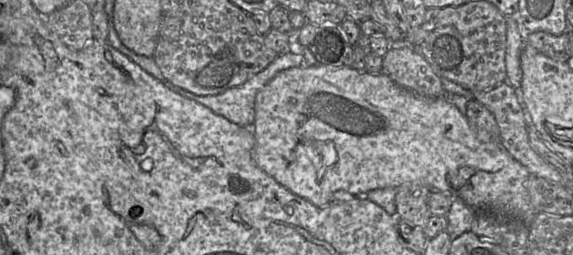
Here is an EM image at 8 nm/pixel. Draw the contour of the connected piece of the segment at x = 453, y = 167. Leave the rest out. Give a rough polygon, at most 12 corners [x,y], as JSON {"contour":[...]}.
{"contour":[[278,72],[254,160],[318,207],[412,182],[528,228],[531,174],[383,72]]}

